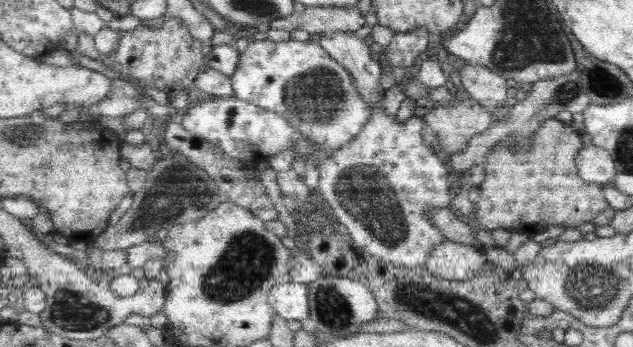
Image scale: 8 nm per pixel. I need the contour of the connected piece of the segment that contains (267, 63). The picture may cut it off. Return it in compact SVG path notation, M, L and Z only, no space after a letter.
M315 37L307 42L255 40L240 54L239 65L231 79L235 97L277 113L288 123L299 123L303 131L311 131L311 135L319 135L319 139L327 139L327 143L343 143L343 139L355 135L355 127L363 123L363 103L355 99L356 87L351 74L321 47Z

